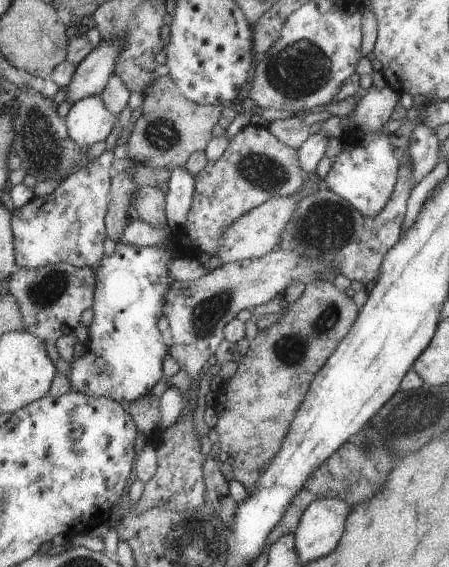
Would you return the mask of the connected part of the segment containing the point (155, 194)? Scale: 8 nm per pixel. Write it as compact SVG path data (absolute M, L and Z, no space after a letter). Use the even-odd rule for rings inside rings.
M144 186L136 190L136 210L140 219L152 225L168 225L166 215L166 194L159 186Z

